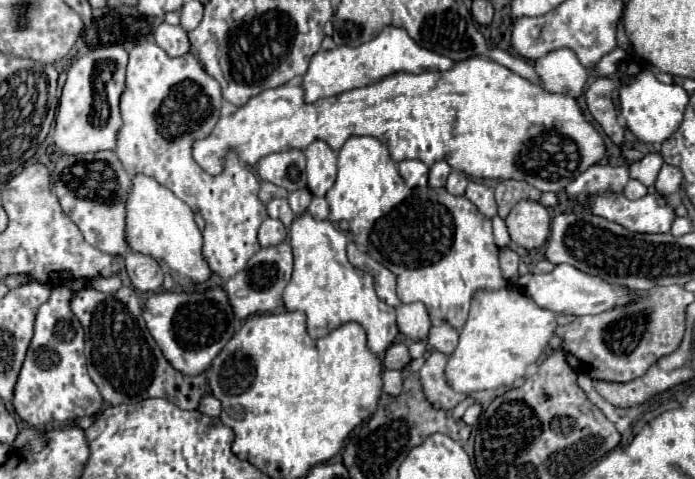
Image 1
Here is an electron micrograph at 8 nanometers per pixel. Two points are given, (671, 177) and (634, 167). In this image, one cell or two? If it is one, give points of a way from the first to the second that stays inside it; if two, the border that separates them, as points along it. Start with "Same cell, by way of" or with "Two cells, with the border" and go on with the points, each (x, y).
Two cells, with the border (654, 186), (657, 180), (657, 176), (659, 175), (659, 172), (661, 171), (662, 165), (664, 163)

